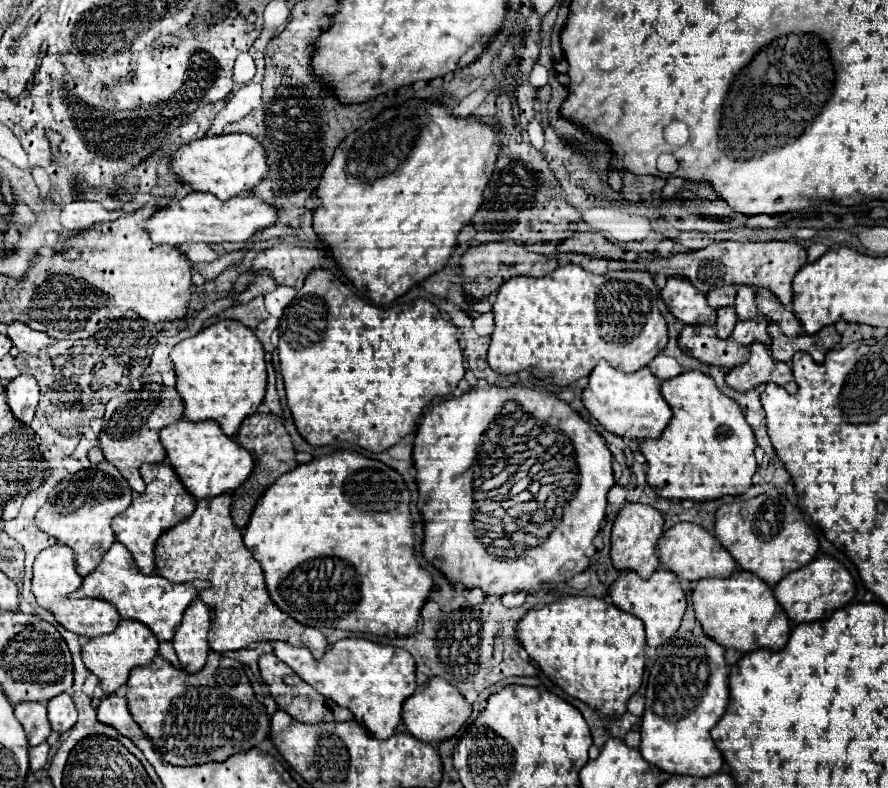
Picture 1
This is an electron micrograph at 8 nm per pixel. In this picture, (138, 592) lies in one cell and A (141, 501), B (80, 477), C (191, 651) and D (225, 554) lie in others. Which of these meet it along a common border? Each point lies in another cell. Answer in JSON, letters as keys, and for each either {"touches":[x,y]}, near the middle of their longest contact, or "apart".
{"A":{"touches":[133,558]},"B":{"touches":[100,560]},"C":{"touches":[182,617]},"D":{"touches":[183,582]}}

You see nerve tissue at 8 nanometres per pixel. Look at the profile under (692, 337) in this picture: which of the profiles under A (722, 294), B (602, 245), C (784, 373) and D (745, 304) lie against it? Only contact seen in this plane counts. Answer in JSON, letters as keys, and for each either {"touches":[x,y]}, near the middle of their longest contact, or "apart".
{"A":"apart","B":"apart","C":{"touches":[742,363]},"D":"apart"}

